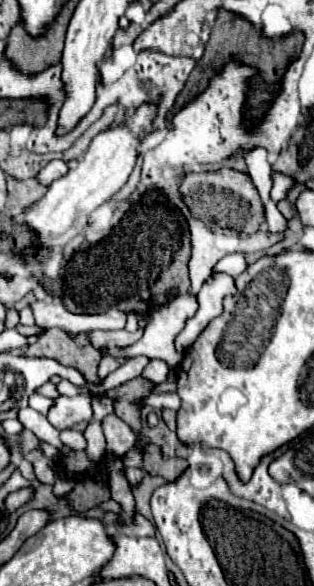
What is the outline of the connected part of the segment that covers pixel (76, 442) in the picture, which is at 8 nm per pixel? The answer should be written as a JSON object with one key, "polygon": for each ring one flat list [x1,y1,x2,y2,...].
{"polygon":[[73,429,62,430,61,441,64,445,67,445,78,451,85,450,87,446,86,440,83,437,82,432]]}

